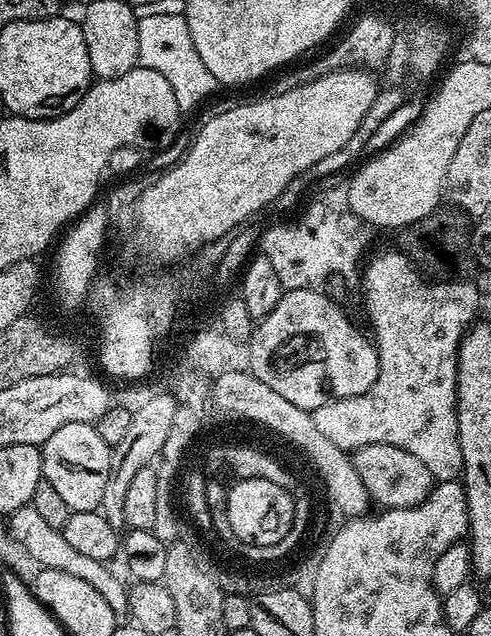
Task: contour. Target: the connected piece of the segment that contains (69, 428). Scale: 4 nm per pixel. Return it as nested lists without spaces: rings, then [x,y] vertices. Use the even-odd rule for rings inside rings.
[[[85,422],[67,423],[54,431],[41,446],[43,455],[43,480],[58,491],[61,499],[69,503],[72,513],[98,510],[102,495],[113,470],[112,446],[101,439],[98,428]]]

